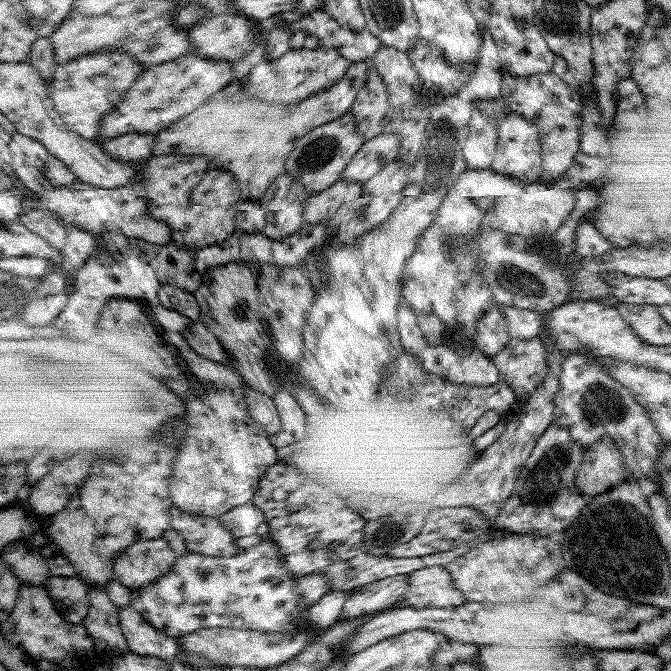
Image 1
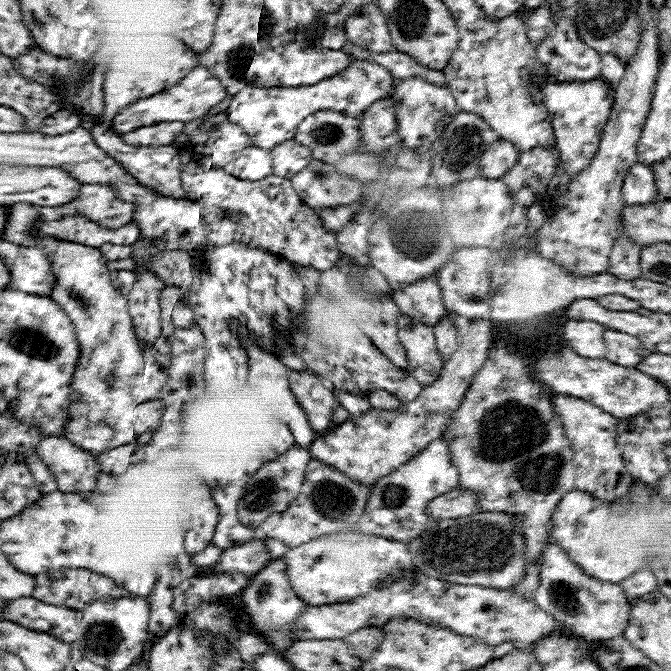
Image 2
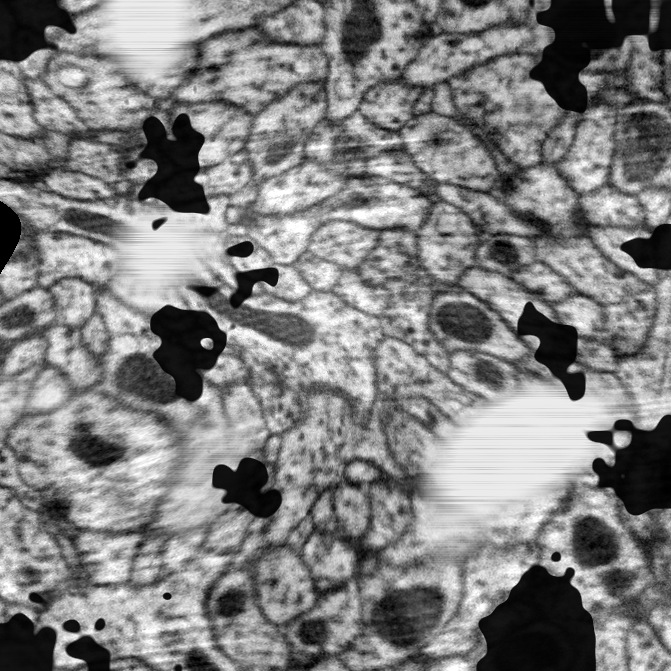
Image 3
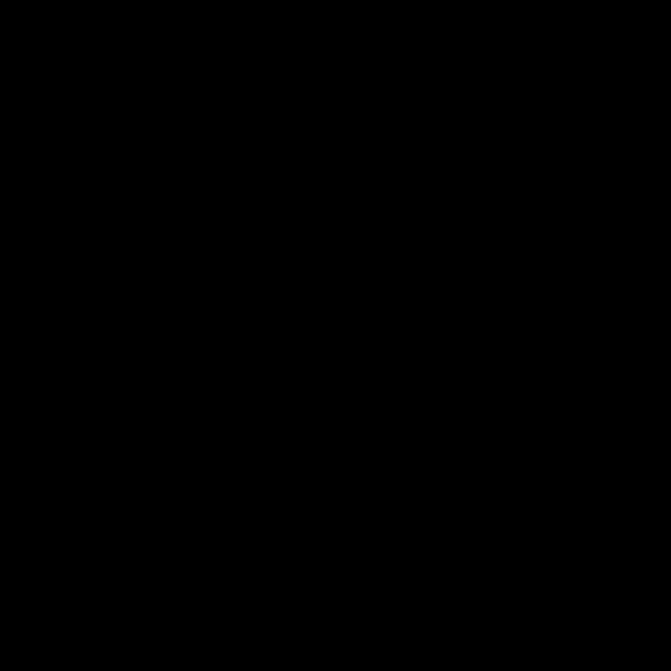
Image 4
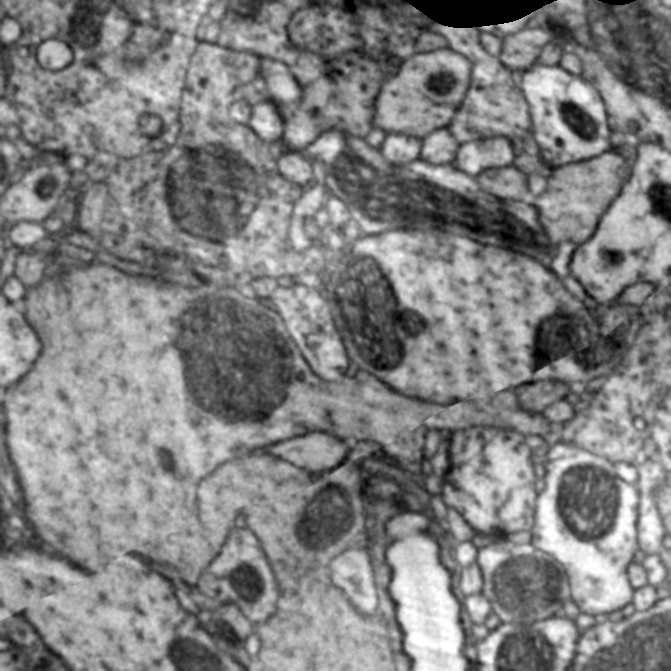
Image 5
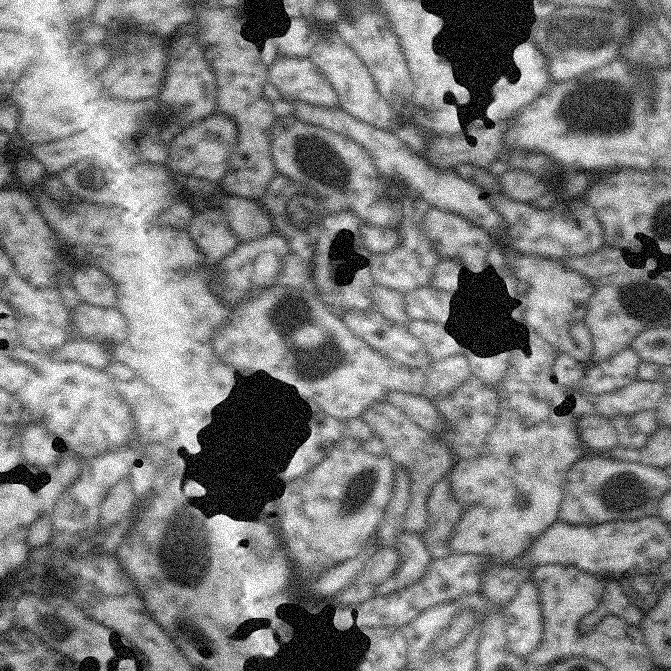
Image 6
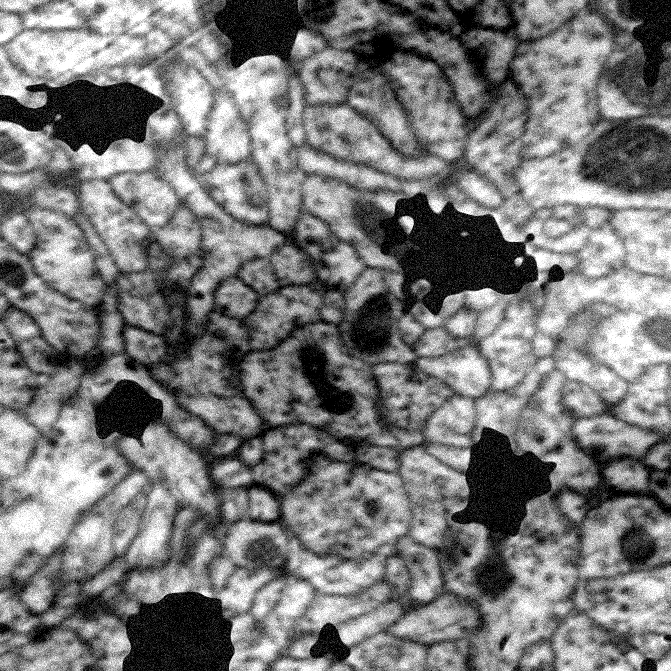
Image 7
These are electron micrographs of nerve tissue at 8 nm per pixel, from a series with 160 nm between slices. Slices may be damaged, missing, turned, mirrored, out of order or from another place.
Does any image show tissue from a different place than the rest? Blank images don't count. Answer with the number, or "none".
5

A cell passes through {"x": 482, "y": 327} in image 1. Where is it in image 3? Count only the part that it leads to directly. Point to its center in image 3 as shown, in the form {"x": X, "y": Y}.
{"x": 486, "y": 376}

